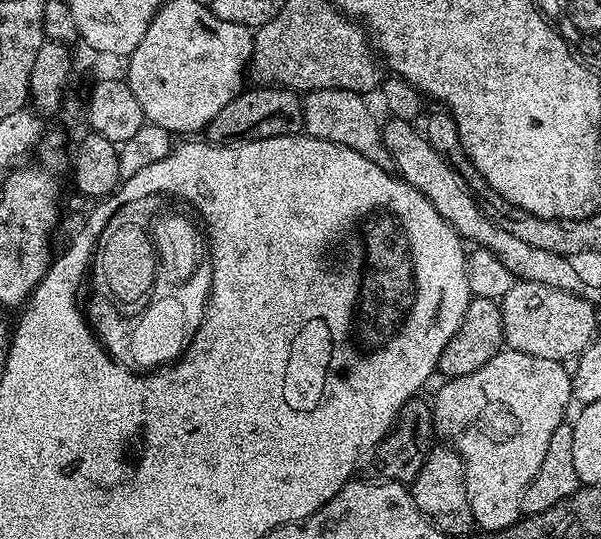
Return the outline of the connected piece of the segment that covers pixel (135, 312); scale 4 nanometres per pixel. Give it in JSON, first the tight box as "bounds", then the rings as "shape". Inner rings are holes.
{"bounds":[75,193,211,371],"shape":[[[143,193],[143,197],[119,201],[115,213],[111,213],[111,217],[103,221],[103,229],[95,233],[95,241],[91,241],[91,253],[87,253],[87,261],[83,261],[83,270],[85,275],[80,275],[79,285],[75,285],[75,290],[80,295],[86,294],[87,323],[94,327],[95,336],[113,361],[126,369],[154,371],[182,357],[199,329],[203,312],[207,310],[211,282],[207,280],[207,253],[203,253],[203,241],[199,241],[199,233],[195,233],[195,221],[187,217],[187,209],[183,209],[183,205],[175,201],[175,197],[167,197],[167,193]],[[118,224],[142,230],[150,250],[153,251],[153,260],[151,278],[147,285],[149,292],[135,304],[118,306],[116,314],[110,319],[101,312],[101,307],[116,309],[117,305],[103,302],[104,295],[98,290],[96,265],[104,234]]]}

